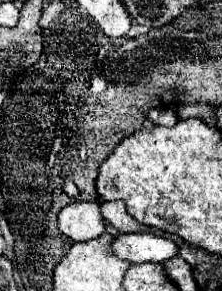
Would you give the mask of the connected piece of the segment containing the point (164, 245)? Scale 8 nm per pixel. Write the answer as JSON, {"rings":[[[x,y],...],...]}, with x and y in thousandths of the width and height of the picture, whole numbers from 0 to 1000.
{"rings":[[[532,804],[505,845],[514,880],[577,893],[595,907],[721,900],[802,887],[802,845],[703,804]]]}

